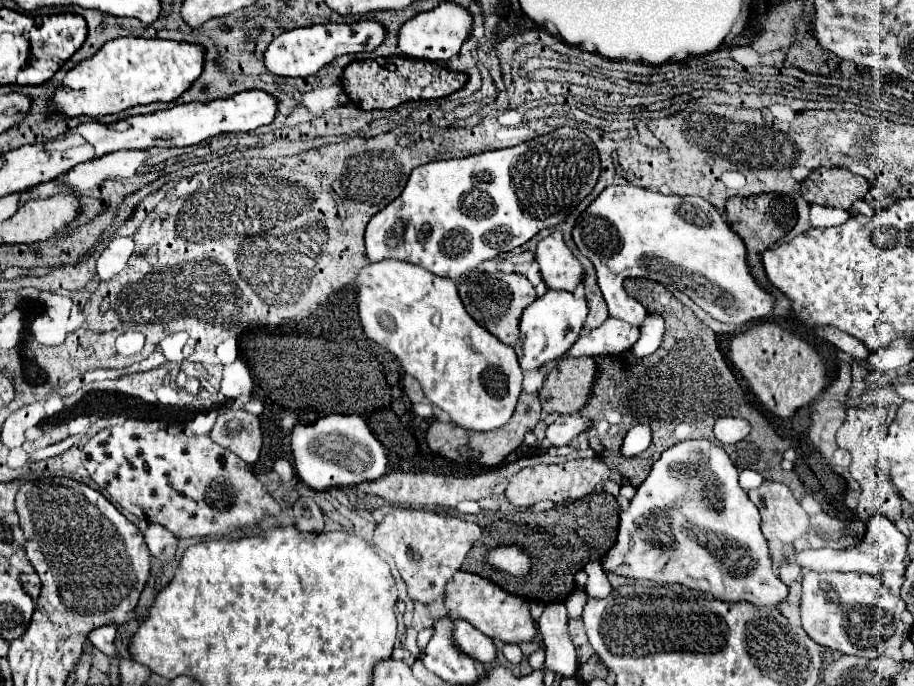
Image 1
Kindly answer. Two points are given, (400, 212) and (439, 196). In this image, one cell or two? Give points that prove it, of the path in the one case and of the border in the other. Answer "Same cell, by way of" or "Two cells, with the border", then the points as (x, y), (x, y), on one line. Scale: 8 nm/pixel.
Same cell, by way of (415, 207)

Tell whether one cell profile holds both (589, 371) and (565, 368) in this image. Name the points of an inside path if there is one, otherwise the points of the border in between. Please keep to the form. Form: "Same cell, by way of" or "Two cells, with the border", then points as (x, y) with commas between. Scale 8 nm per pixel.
Same cell, by way of (577, 362)

